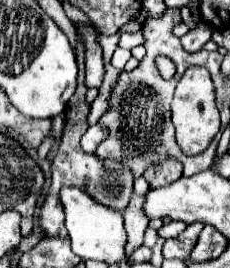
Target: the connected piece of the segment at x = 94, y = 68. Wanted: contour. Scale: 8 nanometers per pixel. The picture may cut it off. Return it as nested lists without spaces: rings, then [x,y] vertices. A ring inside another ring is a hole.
[[[75,25],[79,29],[79,33],[83,35],[85,47],[87,47],[87,85],[89,87],[101,87],[103,83],[103,53],[101,53],[101,45],[95,39],[95,29],[93,27],[85,27],[85,25]]]

